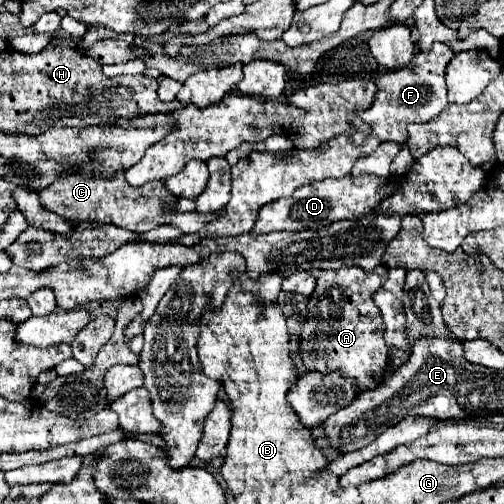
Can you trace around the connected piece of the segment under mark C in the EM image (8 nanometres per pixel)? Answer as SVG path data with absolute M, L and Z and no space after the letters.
M64 167L54 179L52 185L44 189L36 189L40 195L40 203L48 207L48 211L58 213L62 217L78 221L96 221L96 223L112 223L116 227L134 231L134 233L146 233L154 229L156 225L170 223L182 229L184 233L196 233L204 223L210 223L212 219L218 219L218 213L204 215L204 213L164 213L162 203L174 203L174 197L164 189L162 181L148 181L142 187L132 187L124 179L124 171L116 171L112 177L94 175L94 171L82 169L68 169Z

